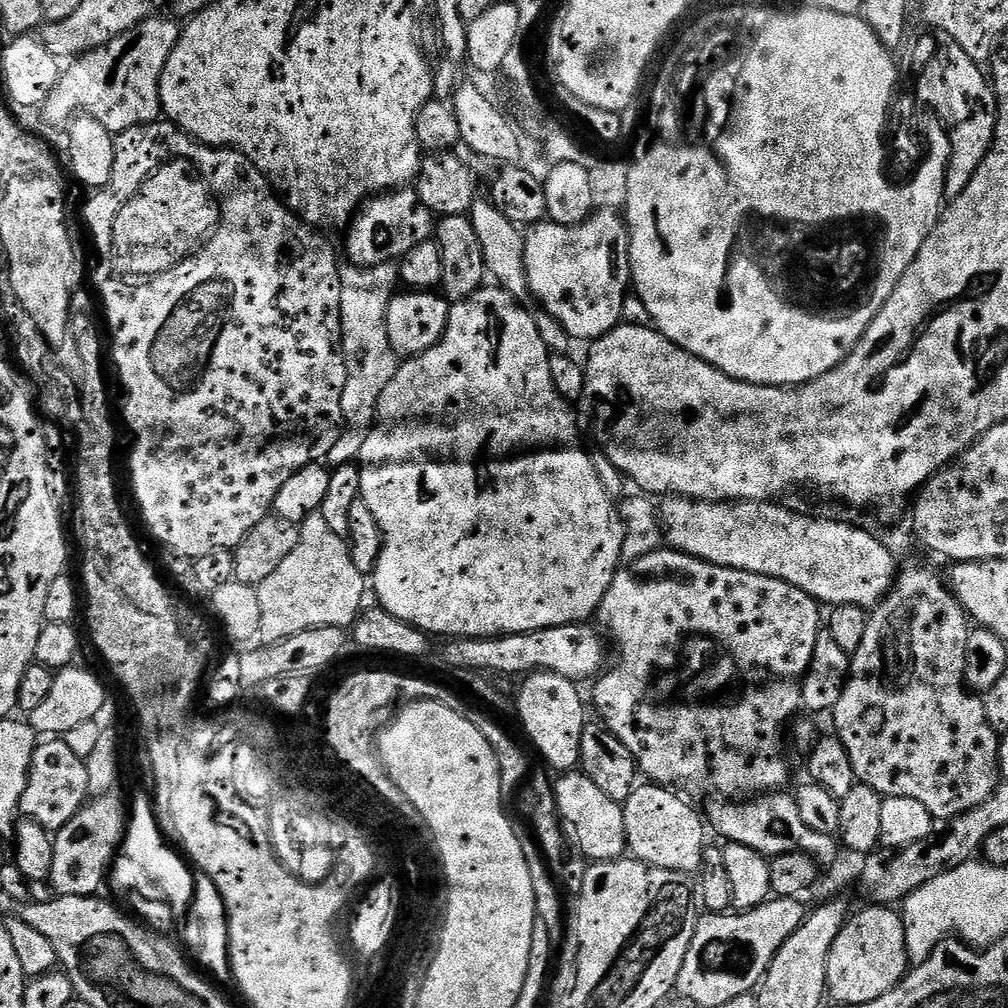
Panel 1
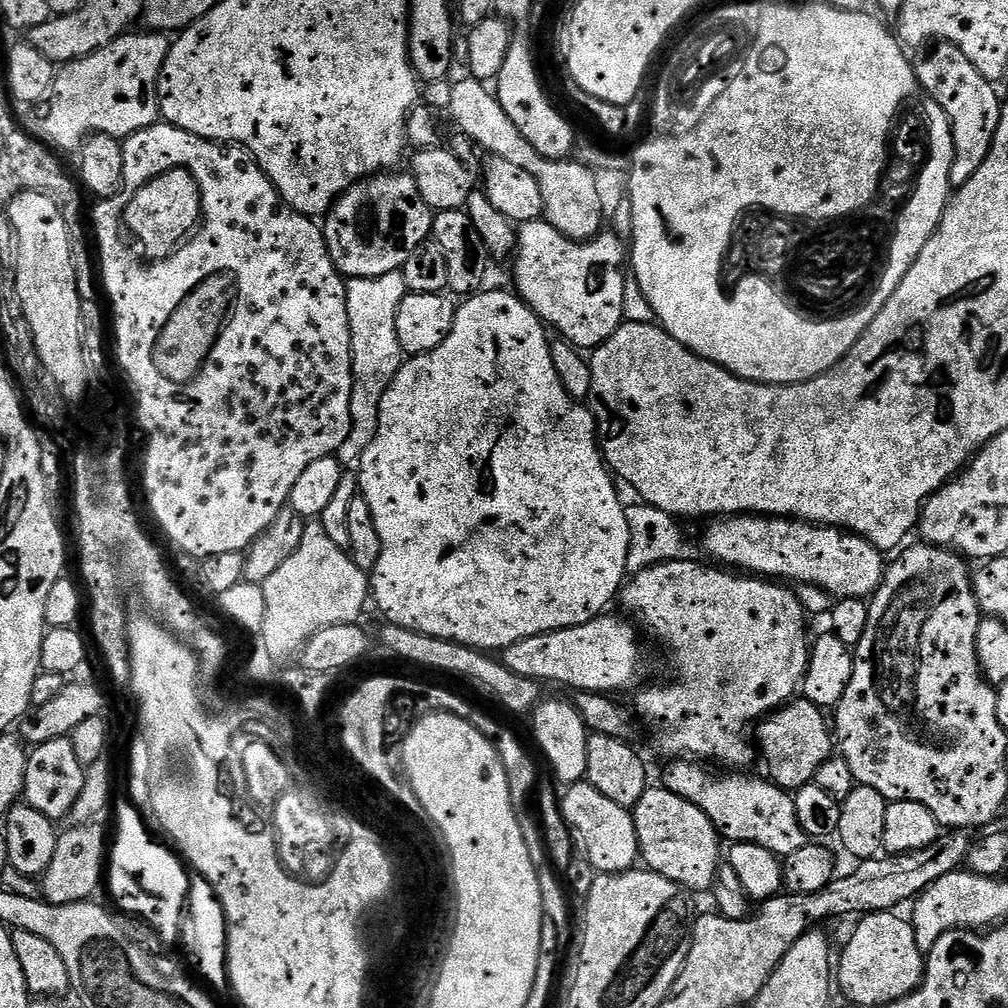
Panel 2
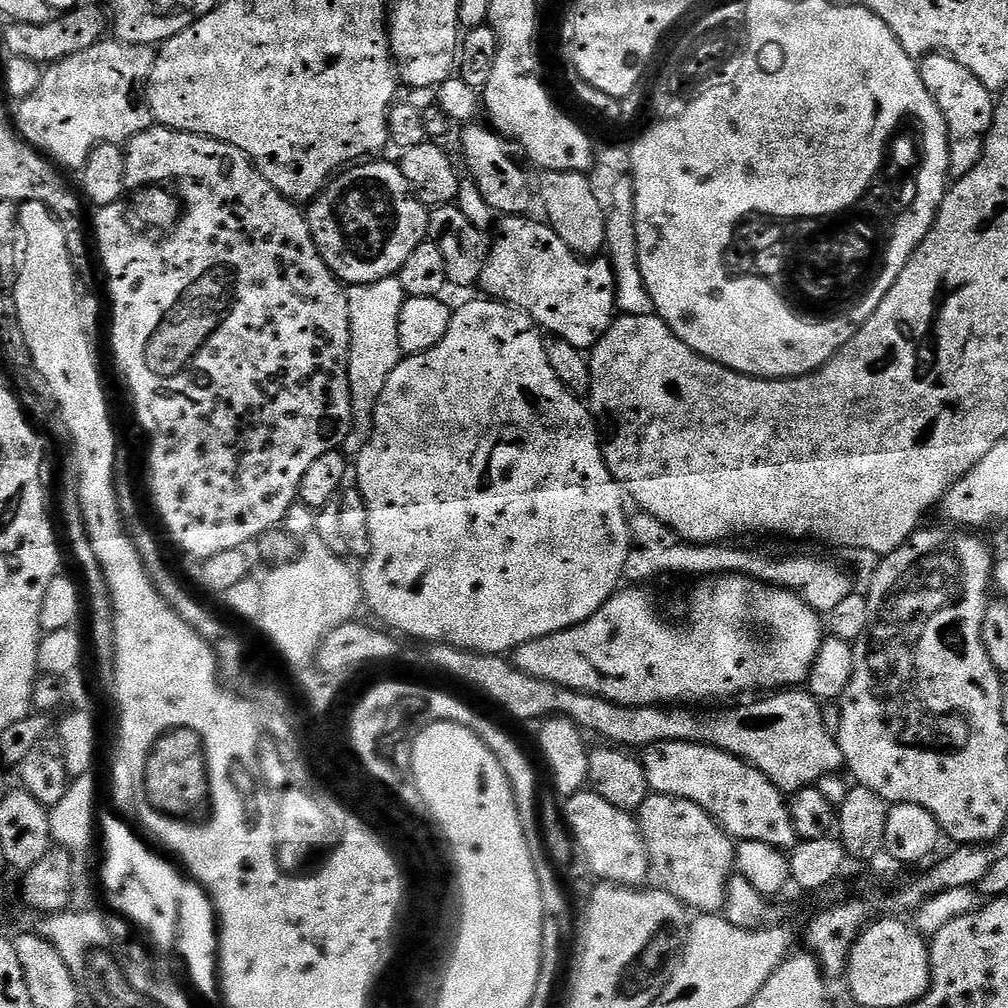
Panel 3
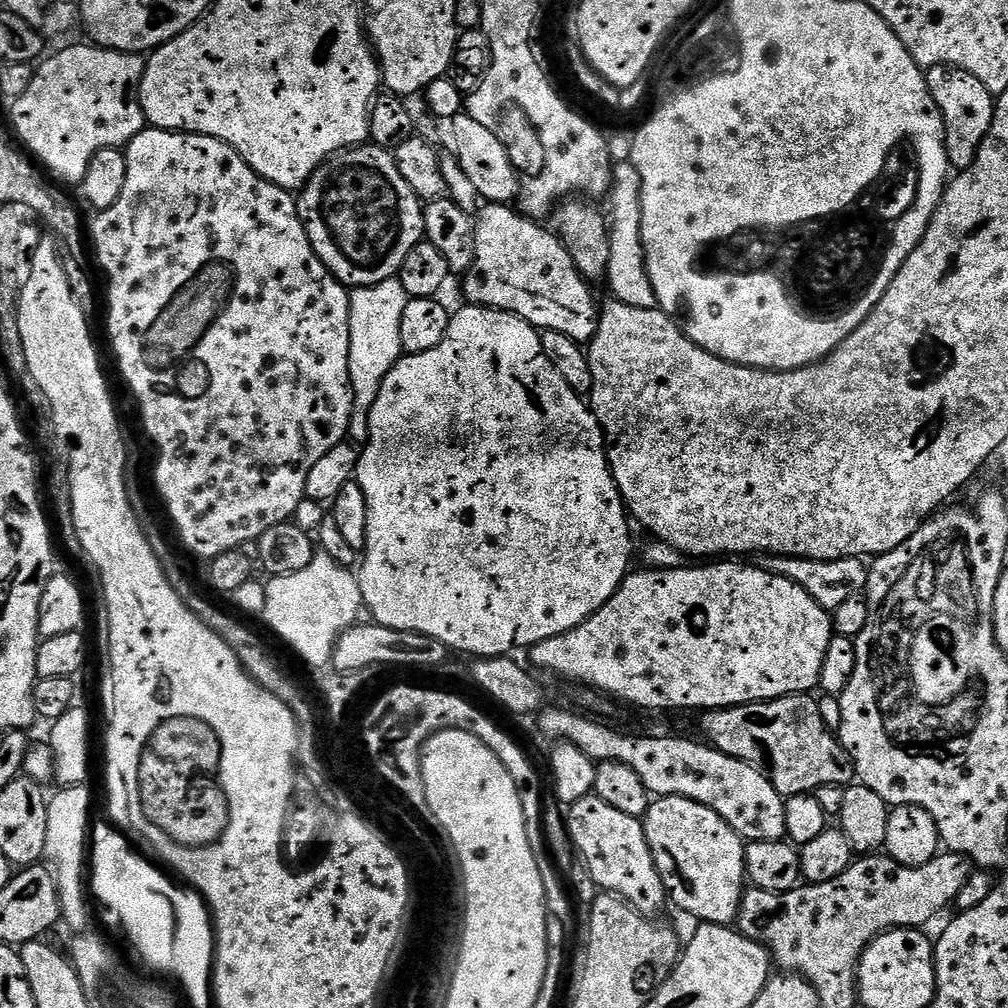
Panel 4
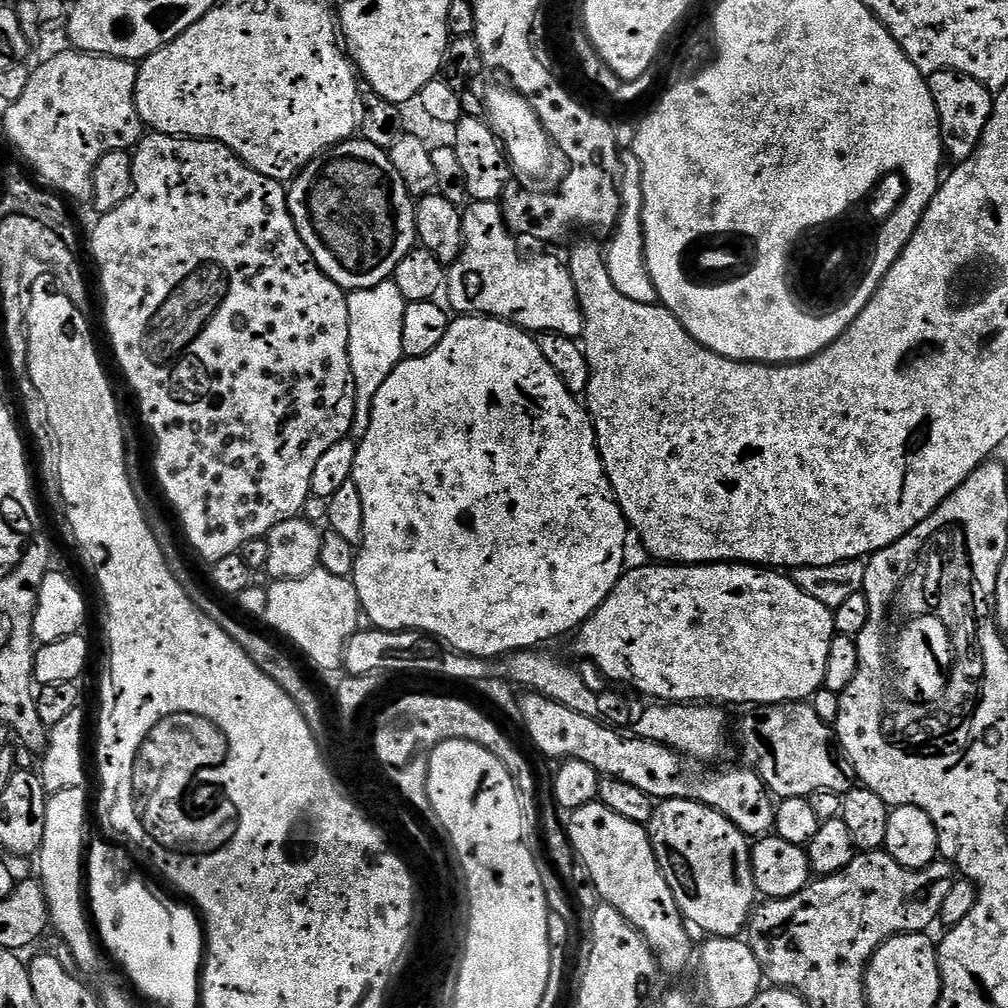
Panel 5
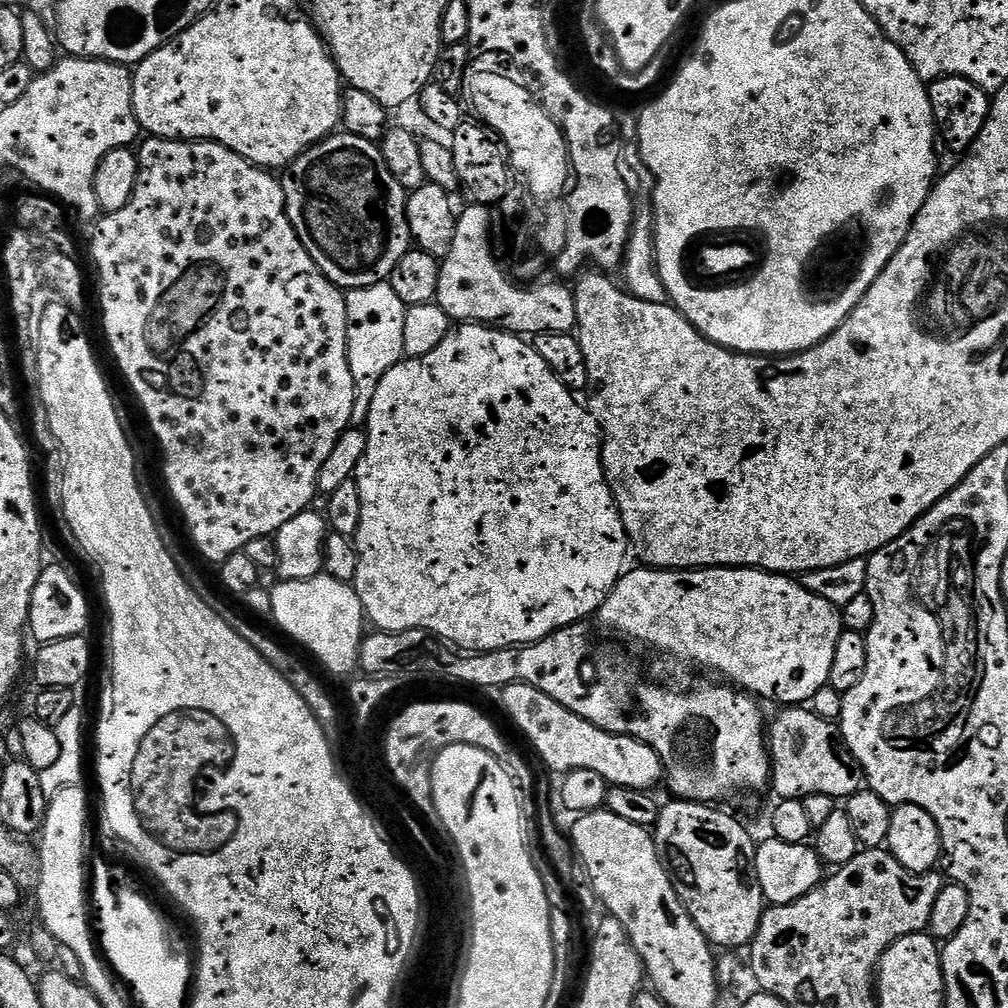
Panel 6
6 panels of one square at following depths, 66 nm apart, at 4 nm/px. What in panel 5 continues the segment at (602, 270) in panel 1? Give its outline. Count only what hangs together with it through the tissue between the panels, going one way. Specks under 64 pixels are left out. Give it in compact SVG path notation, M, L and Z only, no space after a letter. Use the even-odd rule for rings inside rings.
M472 200L463 209L464 246L459 258L446 272L446 297L448 296L447 303L451 311L456 314L493 316L499 320L508 320L533 334L553 332L573 338L583 337L584 315L567 263L556 256L523 256L519 242L512 237L512 232L504 221L504 212L500 206L495 200Z

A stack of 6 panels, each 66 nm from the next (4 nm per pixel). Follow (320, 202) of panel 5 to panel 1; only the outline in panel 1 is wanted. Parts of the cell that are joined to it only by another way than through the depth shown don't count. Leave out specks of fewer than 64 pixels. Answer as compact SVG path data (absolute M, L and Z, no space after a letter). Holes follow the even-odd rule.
M411 187L401 188L372 197L352 217L347 225L348 237L344 248L357 268L373 268L379 264L391 264L403 260L414 246L433 239L434 213L422 202Z

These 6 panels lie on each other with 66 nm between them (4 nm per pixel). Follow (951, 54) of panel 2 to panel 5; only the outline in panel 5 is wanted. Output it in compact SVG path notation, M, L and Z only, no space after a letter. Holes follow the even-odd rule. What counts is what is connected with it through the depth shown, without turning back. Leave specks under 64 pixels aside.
M942 70L927 77L928 89L934 98L934 106L940 119L940 137L944 143L945 153L953 156L953 161L969 160L976 153L982 134L986 130L986 122L992 113L993 93L982 82L978 82L970 74L962 74L954 70Z

